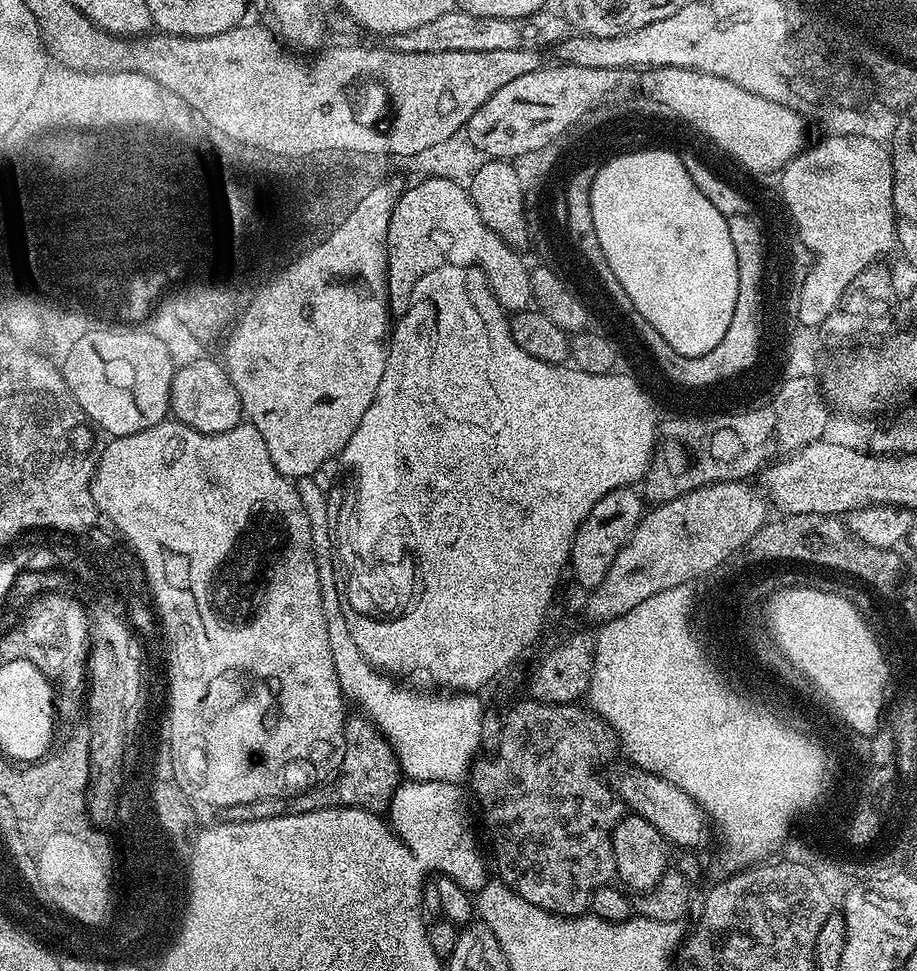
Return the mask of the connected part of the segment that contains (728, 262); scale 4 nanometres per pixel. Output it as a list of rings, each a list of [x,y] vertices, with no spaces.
[[[651,153],[625,157],[622,163],[618,165],[618,172],[621,176],[620,186],[628,194],[626,208],[629,214],[633,216],[632,224],[628,224],[624,228],[625,234],[628,235],[628,252],[632,255],[632,261],[626,264],[627,271],[623,275],[626,278],[626,286],[633,294],[634,300],[642,303],[644,309],[662,325],[667,334],[679,342],[679,353],[703,356],[722,340],[722,330],[727,327],[734,309],[738,307],[742,298],[740,294],[741,280],[736,273],[736,257],[738,255],[735,254],[734,250],[734,238],[732,237],[732,225],[729,217],[724,216],[718,209],[712,209],[710,198],[706,198],[706,194],[702,194],[702,190],[698,190],[689,165],[687,163],[684,165],[684,163],[685,161],[681,157],[675,157],[671,154]]]

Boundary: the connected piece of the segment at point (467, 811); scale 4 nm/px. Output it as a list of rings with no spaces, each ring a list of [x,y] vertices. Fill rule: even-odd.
[[[418,778],[415,780],[418,781],[403,781],[389,801],[390,814],[388,816],[393,831],[420,859],[421,863],[429,867],[435,866],[437,873],[450,876],[469,892],[479,892],[490,879],[488,870],[492,868],[491,860],[495,855],[491,845],[495,829],[492,829],[491,821],[488,820],[487,804],[484,804],[484,798],[477,795],[471,787],[465,785],[462,787],[458,785],[461,783],[446,778]],[[454,864],[459,864],[464,870],[454,870]]]

